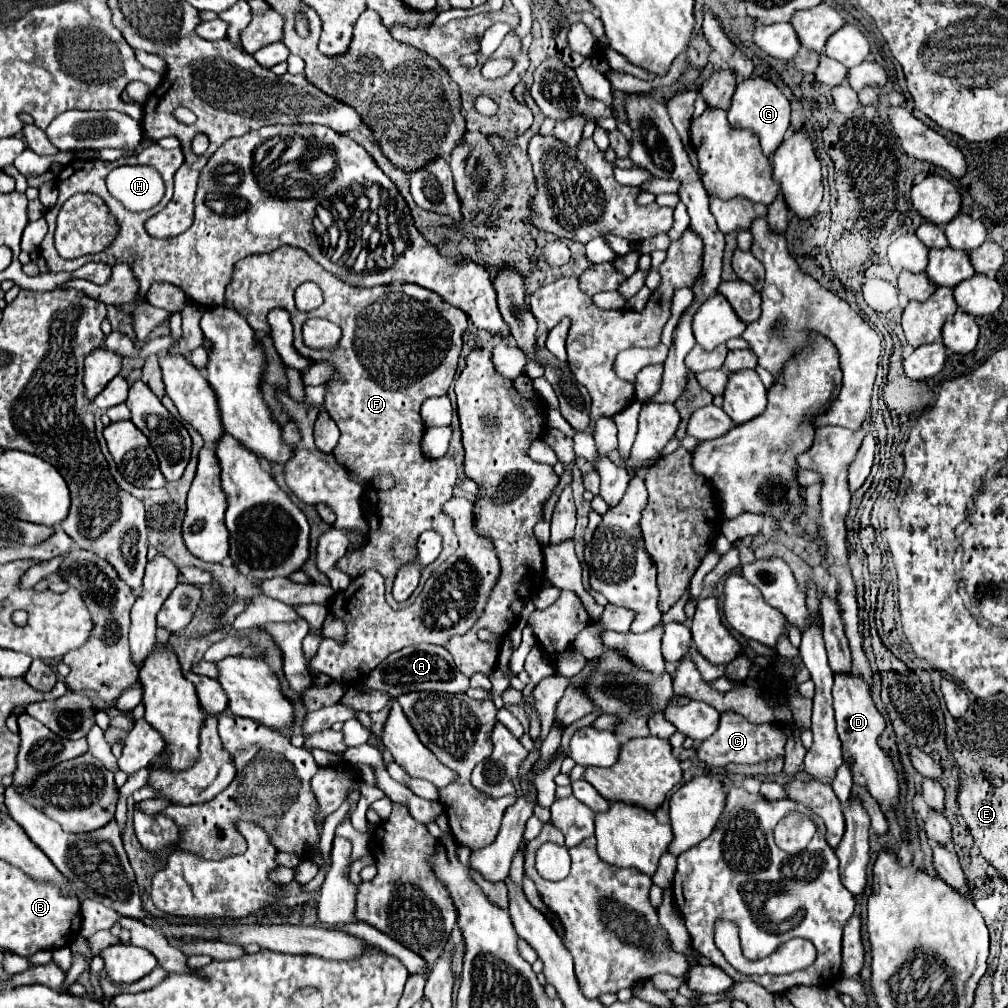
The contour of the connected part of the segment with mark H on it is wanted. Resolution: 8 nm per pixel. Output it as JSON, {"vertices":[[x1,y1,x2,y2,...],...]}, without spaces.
{"vertices":[[120,166,108,174,106,185,114,198,134,212,156,206,164,196,164,180,154,166]]}

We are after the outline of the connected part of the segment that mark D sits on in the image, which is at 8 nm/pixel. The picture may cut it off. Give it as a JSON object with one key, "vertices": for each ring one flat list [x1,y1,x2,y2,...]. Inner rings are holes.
{"vertices":[[834,676,834,710,838,734,842,740,844,760,852,760,852,774,856,784,866,784,870,794,880,802,882,810,888,806,896,808,898,802,898,780,896,770,884,750,878,746,878,734,884,730,884,718,876,710,868,684,860,676]]}

